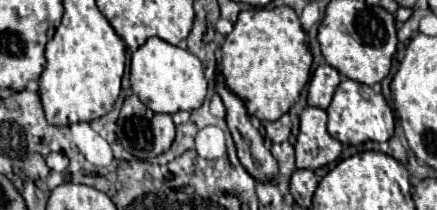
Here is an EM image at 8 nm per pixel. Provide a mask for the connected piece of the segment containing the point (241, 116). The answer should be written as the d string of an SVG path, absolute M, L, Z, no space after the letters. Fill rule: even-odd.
M218 76L218 94L226 106L226 124L236 144L236 154L244 170L258 182L274 182L278 176L278 162L264 146L262 134L252 126L244 102L224 88L224 78Z

